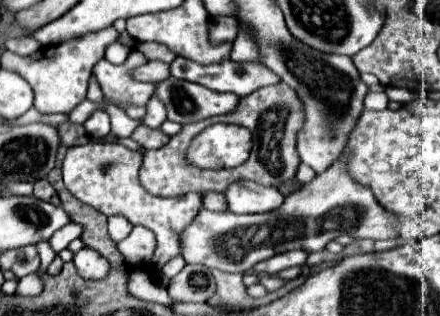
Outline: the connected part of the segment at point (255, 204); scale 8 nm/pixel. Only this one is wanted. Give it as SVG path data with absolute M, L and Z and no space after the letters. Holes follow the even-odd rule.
M238 181L226 189L228 209L232 213L268 213L280 209L284 203L284 195L276 187L256 185L254 181ZM250 183L250 185L240 185Z

